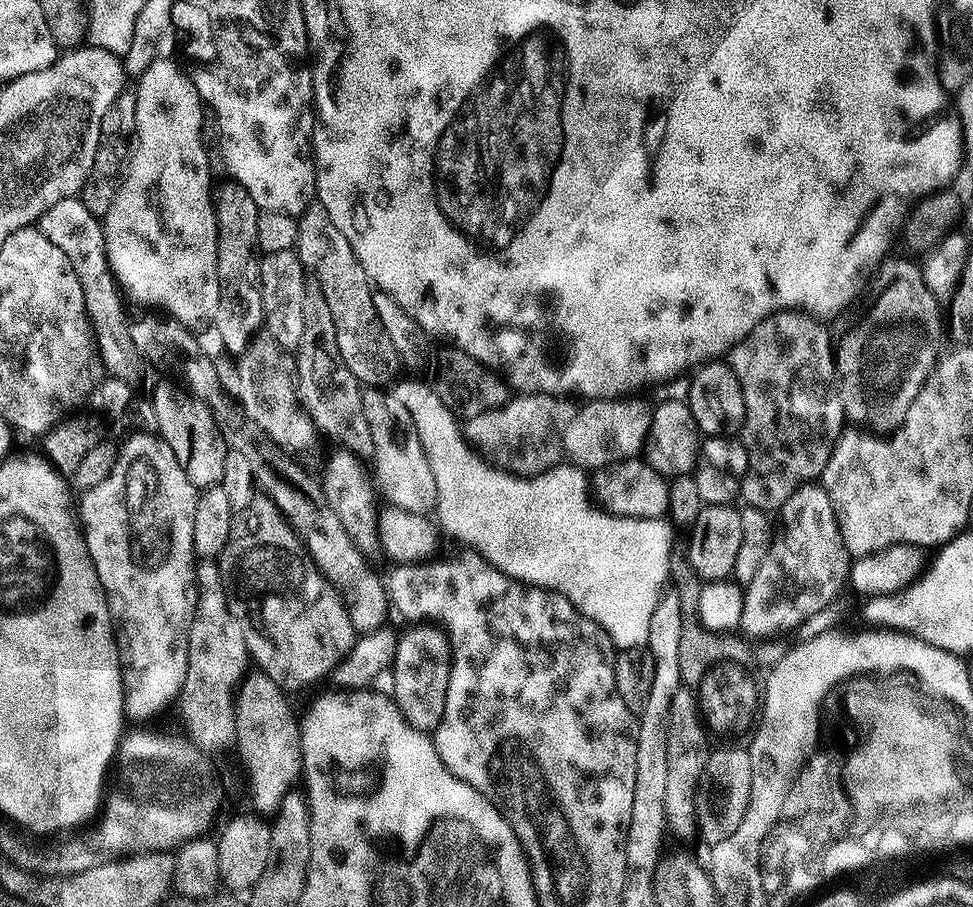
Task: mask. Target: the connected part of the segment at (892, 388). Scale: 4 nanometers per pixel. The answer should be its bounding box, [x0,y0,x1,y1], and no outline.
[834,260,942,434]

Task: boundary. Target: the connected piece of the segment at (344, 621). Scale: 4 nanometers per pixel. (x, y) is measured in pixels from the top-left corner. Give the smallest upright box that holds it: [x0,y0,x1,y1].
[218,494,358,690]

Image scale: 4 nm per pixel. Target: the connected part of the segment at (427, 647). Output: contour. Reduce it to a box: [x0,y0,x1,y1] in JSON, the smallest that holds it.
[390,626,452,734]

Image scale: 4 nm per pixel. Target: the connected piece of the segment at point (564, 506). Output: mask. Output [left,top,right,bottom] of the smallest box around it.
[390,378,673,649]

